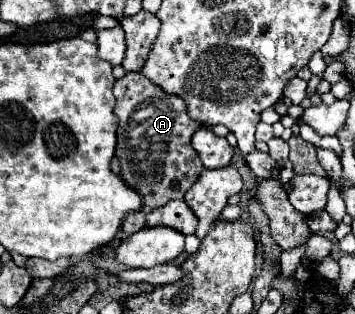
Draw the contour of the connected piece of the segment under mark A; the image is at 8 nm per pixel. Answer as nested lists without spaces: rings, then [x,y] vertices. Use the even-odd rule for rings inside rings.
[[[126,73],[114,85],[118,117],[116,155],[122,163],[122,179],[142,195],[142,209],[126,215],[122,229],[136,233],[144,227],[144,217],[172,199],[184,199],[192,183],[198,181],[204,165],[192,147],[192,135],[202,127],[190,119],[184,99],[162,91],[162,87],[144,79],[142,73]]]

